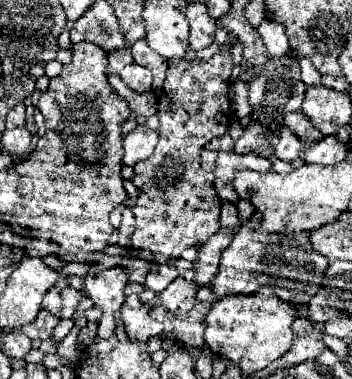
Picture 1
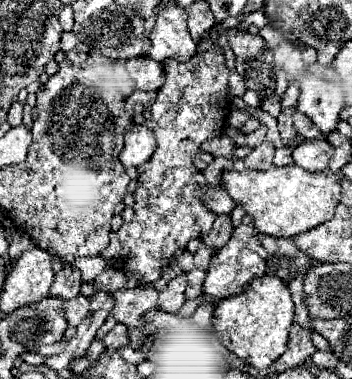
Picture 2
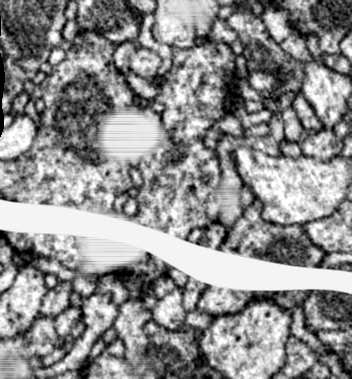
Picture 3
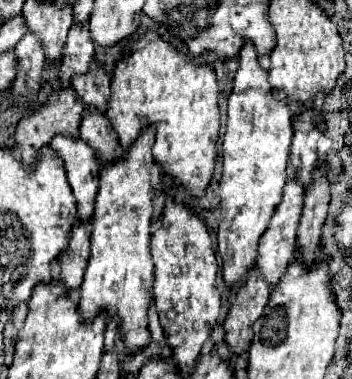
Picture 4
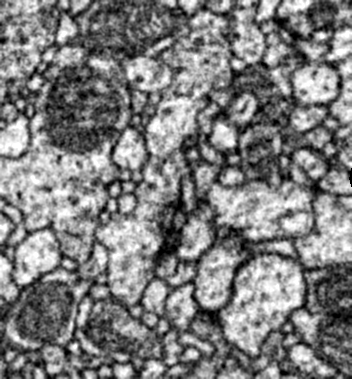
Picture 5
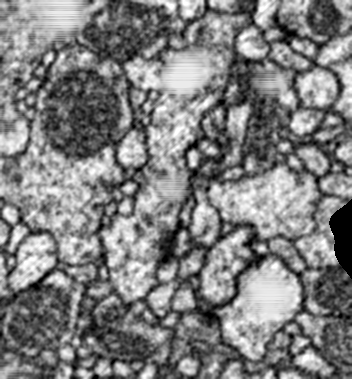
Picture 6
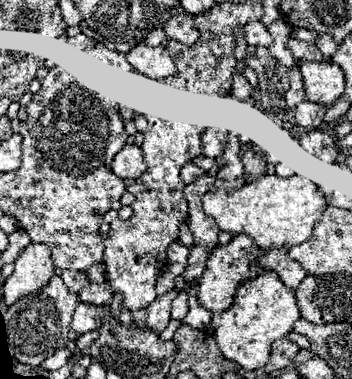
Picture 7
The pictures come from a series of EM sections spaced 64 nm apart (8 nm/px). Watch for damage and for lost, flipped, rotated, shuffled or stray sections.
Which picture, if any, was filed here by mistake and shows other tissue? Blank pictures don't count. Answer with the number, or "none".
4

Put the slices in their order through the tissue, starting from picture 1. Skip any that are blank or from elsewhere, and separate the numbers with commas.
1, 3, 2, 7, 6, 5

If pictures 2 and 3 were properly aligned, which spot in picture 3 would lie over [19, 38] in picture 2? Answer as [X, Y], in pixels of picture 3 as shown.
[22, 27]

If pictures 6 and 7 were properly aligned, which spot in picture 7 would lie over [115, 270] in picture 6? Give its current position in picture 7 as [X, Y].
[112, 277]

